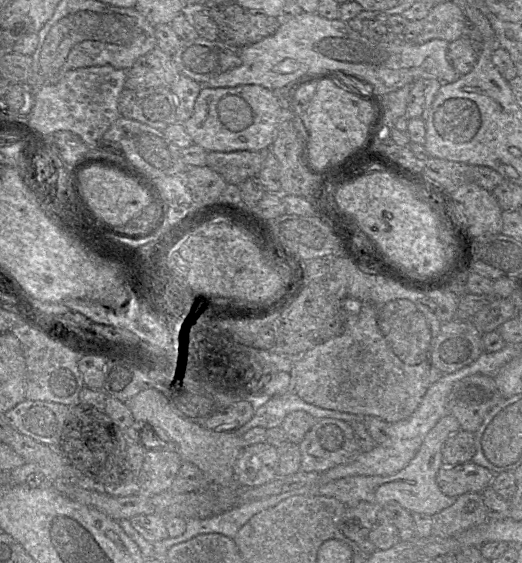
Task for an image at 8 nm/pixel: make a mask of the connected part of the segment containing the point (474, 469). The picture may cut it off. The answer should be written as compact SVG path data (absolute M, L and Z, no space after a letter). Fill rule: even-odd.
M472 461L453 466L443 466L437 473L440 490L452 497L467 492L481 493L490 486L495 474Z

